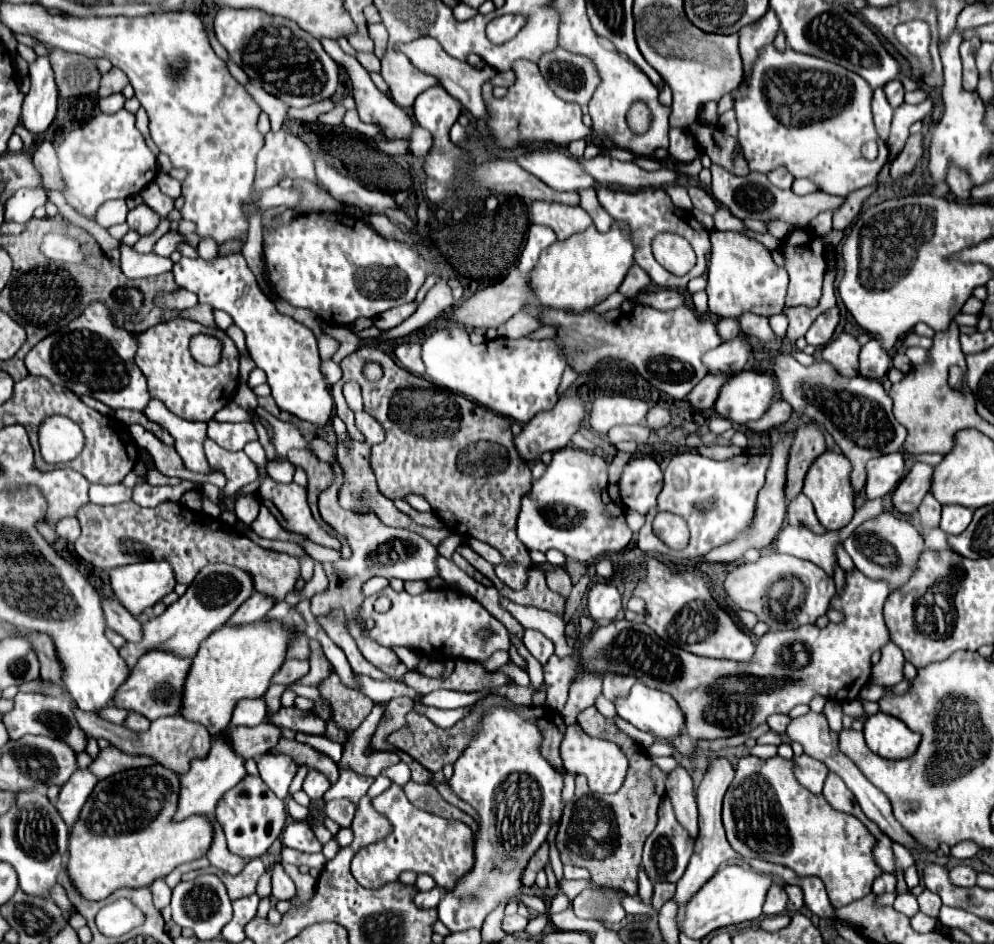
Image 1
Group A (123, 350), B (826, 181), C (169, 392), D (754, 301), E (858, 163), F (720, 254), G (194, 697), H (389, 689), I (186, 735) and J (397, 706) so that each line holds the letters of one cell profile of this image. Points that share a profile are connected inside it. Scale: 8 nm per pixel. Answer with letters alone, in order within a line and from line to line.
A
B E
C
D F
G
H
I
J

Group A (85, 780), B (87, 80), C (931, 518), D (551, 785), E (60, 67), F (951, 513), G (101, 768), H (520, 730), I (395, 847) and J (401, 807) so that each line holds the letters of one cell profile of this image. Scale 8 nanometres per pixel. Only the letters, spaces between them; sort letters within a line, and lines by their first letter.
A
B E
C
D H
F
G
I J

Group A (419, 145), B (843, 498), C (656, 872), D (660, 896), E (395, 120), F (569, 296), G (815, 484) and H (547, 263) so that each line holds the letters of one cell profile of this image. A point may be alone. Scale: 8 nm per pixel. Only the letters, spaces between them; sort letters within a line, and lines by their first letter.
A
B G
C
D
E
F H

